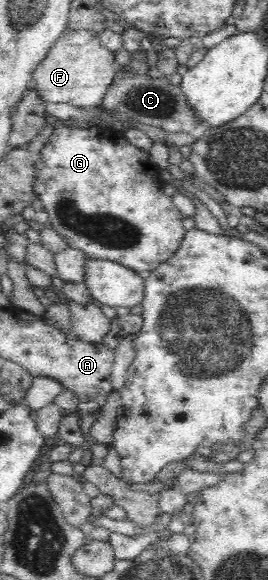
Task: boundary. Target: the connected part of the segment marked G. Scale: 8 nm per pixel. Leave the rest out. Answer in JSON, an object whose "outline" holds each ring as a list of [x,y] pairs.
{"outline":[[[54,123],[54,133],[48,139],[48,143],[44,145],[38,161],[34,163],[36,166],[36,181],[34,181],[34,194],[42,201],[44,210],[49,214],[49,226],[54,232],[58,233],[64,239],[67,247],[81,249],[81,251],[91,259],[109,260],[124,265],[138,273],[142,278],[146,279],[150,273],[157,269],[158,266],[169,261],[180,248],[184,240],[187,230],[182,225],[184,217],[182,213],[176,209],[173,203],[173,197],[168,197],[162,191],[164,181],[160,177],[160,167],[150,161],[150,154],[146,150],[134,147],[130,141],[126,139],[123,132],[105,131],[97,125],[89,128],[70,128],[69,126]]]}

